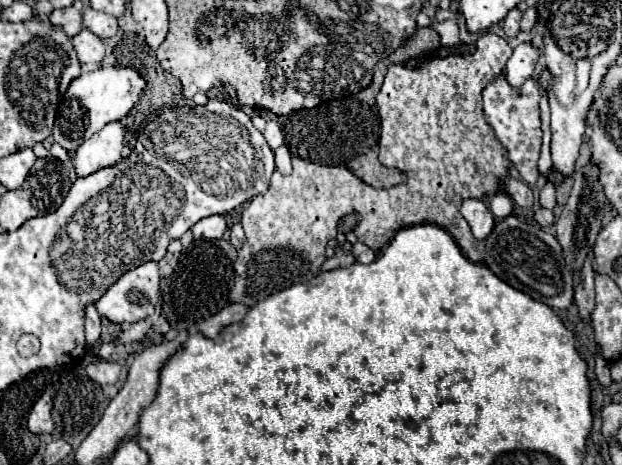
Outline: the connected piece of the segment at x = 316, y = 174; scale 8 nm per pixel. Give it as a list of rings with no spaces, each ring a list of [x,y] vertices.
[[[486,31],[486,33],[478,39],[478,49],[476,49],[476,53],[474,53],[472,57],[452,55],[452,57],[446,57],[446,59],[434,59],[434,61],[430,61],[430,63],[424,63],[424,65],[420,65],[418,69],[408,69],[408,67],[404,67],[404,65],[390,65],[390,67],[388,67],[388,73],[386,73],[386,77],[384,77],[384,85],[382,85],[382,89],[380,89],[380,93],[378,93],[378,97],[376,97],[376,105],[378,105],[378,111],[380,111],[380,125],[382,125],[382,133],[380,133],[380,161],[384,161],[386,167],[396,167],[396,169],[404,171],[406,177],[408,177],[408,181],[406,181],[406,183],[400,183],[400,185],[396,185],[396,187],[390,187],[390,189],[374,189],[374,187],[370,187],[370,185],[360,181],[356,175],[352,175],[346,167],[326,167],[326,165],[318,165],[318,163],[312,163],[312,161],[304,161],[304,159],[300,159],[300,157],[294,157],[294,159],[292,159],[292,167],[294,167],[292,173],[290,173],[290,175],[282,175],[282,173],[274,171],[272,181],[270,181],[270,189],[268,189],[266,193],[256,195],[256,197],[250,201],[250,205],[246,207],[246,211],[242,213],[242,227],[244,227],[244,231],[246,231],[246,243],[244,243],[244,247],[238,251],[238,259],[236,259],[236,263],[234,263],[234,287],[230,289],[230,301],[232,301],[232,303],[242,303],[242,305],[246,305],[246,307],[254,307],[258,301],[266,299],[268,295],[272,295],[272,293],[276,293],[276,291],[282,291],[282,289],[286,289],[286,287],[290,287],[290,285],[294,285],[294,283],[306,283],[306,281],[310,281],[312,277],[316,277],[316,275],[320,273],[320,265],[322,265],[324,259],[326,259],[326,257],[324,257],[326,243],[328,243],[330,237],[336,237],[338,219],[342,219],[344,215],[354,213],[354,211],[360,213],[360,217],[362,217],[362,221],[360,221],[360,225],[358,225],[358,241],[364,243],[364,245],[368,245],[368,247],[370,247],[372,251],[376,251],[376,253],[378,253],[380,249],[384,249],[384,247],[390,243],[390,239],[394,237],[396,231],[400,231],[400,229],[404,229],[404,227],[410,227],[410,225],[418,225],[418,223],[432,223],[432,225],[438,225],[438,227],[446,229],[446,231],[454,237],[454,241],[460,245],[462,253],[464,253],[470,261],[480,263],[482,257],[484,257],[484,247],[474,247],[474,235],[472,235],[468,223],[463,217],[460,217],[460,211],[458,211],[464,199],[466,199],[466,197],[486,197],[486,195],[494,195],[494,193],[500,189],[500,185],[502,185],[504,191],[516,201],[516,205],[520,205],[520,207],[532,207],[532,203],[534,203],[534,197],[532,197],[530,187],[524,185],[524,183],[520,183],[520,181],[516,181],[516,179],[512,179],[512,177],[508,175],[510,161],[506,159],[506,151],[504,151],[504,147],[498,143],[498,139],[496,139],[496,135],[494,135],[494,129],[486,123],[486,119],[484,119],[484,115],[482,115],[482,89],[484,89],[494,77],[498,77],[498,73],[504,71],[506,61],[510,59],[510,55],[512,55],[512,47],[506,43],[506,39],[498,37],[496,33]]]

